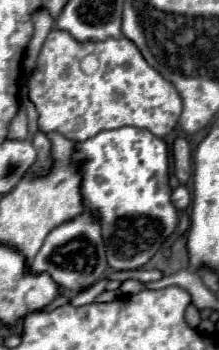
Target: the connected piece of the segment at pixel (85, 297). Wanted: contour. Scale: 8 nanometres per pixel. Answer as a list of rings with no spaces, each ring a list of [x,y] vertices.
[[[103,279],[95,283],[90,288],[80,292],[78,295],[71,299],[70,304],[74,306],[81,306],[85,304],[93,303],[97,296],[105,290],[105,287],[108,283],[108,279]]]

